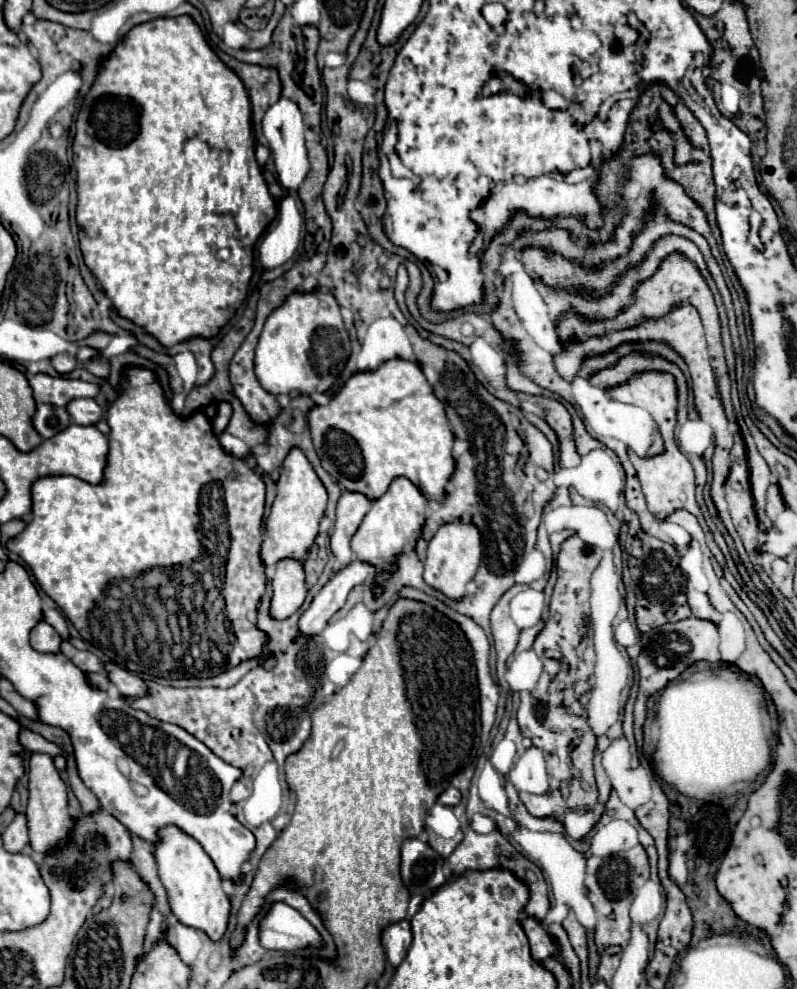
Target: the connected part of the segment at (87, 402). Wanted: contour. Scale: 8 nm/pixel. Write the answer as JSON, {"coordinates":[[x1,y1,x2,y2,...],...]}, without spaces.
{"coordinates":[[75,398,67,404,67,412,75,424,95,424,103,416,103,408,93,398]]}

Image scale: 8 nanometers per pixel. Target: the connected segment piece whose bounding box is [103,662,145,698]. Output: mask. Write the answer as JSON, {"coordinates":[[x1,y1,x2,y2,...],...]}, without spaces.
{"coordinates":[[105,662,105,672,109,676,109,682,117,686,117,690,125,696,125,698,133,698,133,696,143,696,145,694,145,682,137,676,133,676,131,672,127,672,125,668,119,668,117,664]]}

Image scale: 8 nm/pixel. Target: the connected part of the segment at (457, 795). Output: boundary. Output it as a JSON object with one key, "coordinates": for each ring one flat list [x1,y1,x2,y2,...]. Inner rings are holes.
{"coordinates":[[449,786,449,788,437,798,439,804,447,804,447,806,455,806,455,804,459,804,459,800,461,800,461,792,459,792,457,788,453,788,453,786]]}

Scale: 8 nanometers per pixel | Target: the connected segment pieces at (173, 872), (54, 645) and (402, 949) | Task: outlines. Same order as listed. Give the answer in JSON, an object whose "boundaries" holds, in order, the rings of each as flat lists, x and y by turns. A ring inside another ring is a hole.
{"boundaries":[[[167,826,161,830,161,842,155,848,155,860,159,866,159,878,167,890,169,906,175,918,185,926,203,930,211,942,219,942,227,930,231,904,221,888,217,868,205,854,201,844,191,836,183,834,179,828]],[[41,620,31,630,31,646,37,652,53,652,55,654,55,652,59,652,59,644,61,644,61,636,47,622]],[[409,920,393,922,393,926,385,928,385,934,381,934,381,942,385,946,385,956,391,966,399,966,411,946,411,926]]]}

